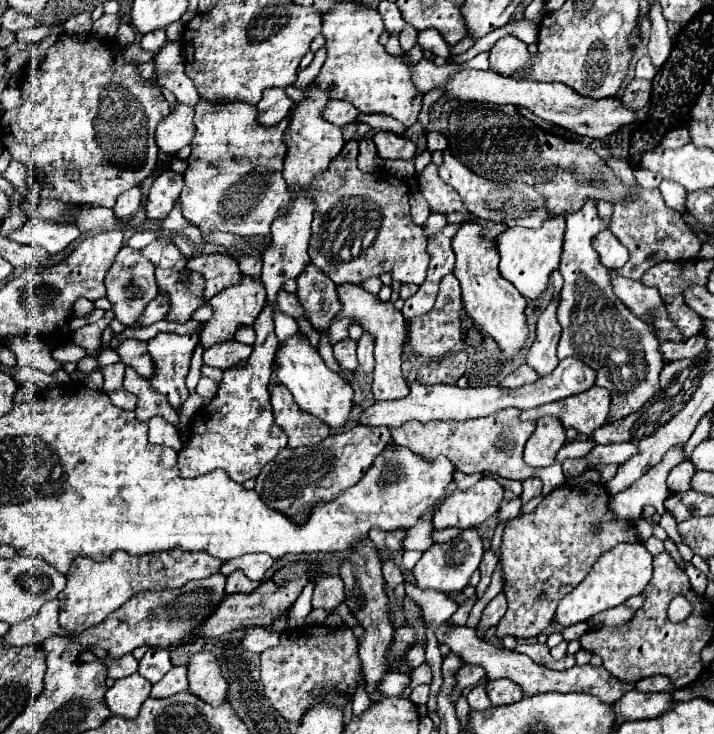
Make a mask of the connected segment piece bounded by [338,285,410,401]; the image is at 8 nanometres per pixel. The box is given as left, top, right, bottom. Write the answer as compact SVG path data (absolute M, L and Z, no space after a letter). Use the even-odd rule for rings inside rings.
M340 285L338 297L342 301L342 313L338 313L338 317L354 317L362 325L362 329L366 329L376 341L376 349L374 349L376 369L374 369L374 385L372 385L374 399L392 401L392 399L406 397L410 389L400 371L400 355L402 355L402 345L406 341L406 321L402 313L396 311L390 301L384 303L376 295L362 291L362 287L358 285Z

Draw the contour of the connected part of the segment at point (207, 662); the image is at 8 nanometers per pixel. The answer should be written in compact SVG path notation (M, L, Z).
M210 651L196 653L188 659L186 669L190 691L210 705L222 705L222 701L226 699L228 683L220 675L216 657Z

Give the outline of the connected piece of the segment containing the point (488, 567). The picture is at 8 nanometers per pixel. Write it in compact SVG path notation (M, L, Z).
M488 549L486 553L484 553L484 557L482 557L482 561L480 561L480 565L478 565L478 569L480 569L480 575L482 575L482 579L480 579L480 583L478 583L478 587L476 587L476 593L478 593L478 597L482 597L482 593L486 591L486 587L488 587L488 583L490 583L490 579L492 579L492 573L494 573L494 567L496 567L496 563L498 563L498 557Z

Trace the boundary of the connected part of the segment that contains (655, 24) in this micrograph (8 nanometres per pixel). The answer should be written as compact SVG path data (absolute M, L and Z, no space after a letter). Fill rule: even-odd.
M650 3L650 23L652 23L652 31L650 31L650 43L648 43L648 55L652 59L652 63L656 67L660 67L672 49L672 39L668 35L668 27L666 27L666 19L662 17L662 9L658 3Z

